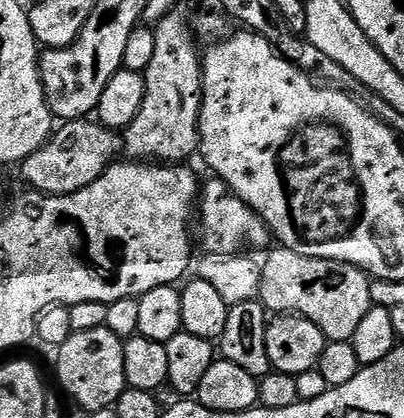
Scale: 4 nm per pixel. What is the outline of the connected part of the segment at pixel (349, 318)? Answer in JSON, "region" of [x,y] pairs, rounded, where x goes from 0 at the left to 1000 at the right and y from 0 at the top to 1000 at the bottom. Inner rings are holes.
{"region":[[[681,593],[661,620],[649,620],[646,634],[639,720],[683,754],[743,751],[755,766],[775,766],[812,818],[864,818],[894,778],[894,766],[903,766],[903,746],[913,746],[923,730],[921,667],[874,632],[854,632],[844,622],[767,617],[723,598]]]}

